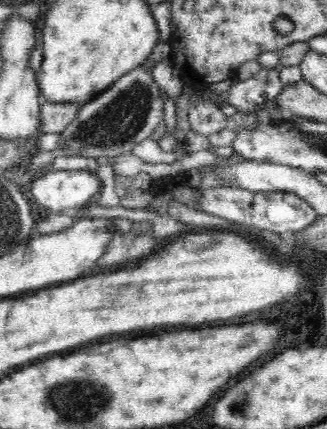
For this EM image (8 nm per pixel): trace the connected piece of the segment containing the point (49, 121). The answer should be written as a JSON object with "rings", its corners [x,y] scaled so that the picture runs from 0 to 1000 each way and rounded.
{"rings":[[[125,238],[119,254],[119,308],[131,310],[187,310],[199,305],[217,282],[235,277],[242,254],[254,245],[223,240],[156,240]]]}

